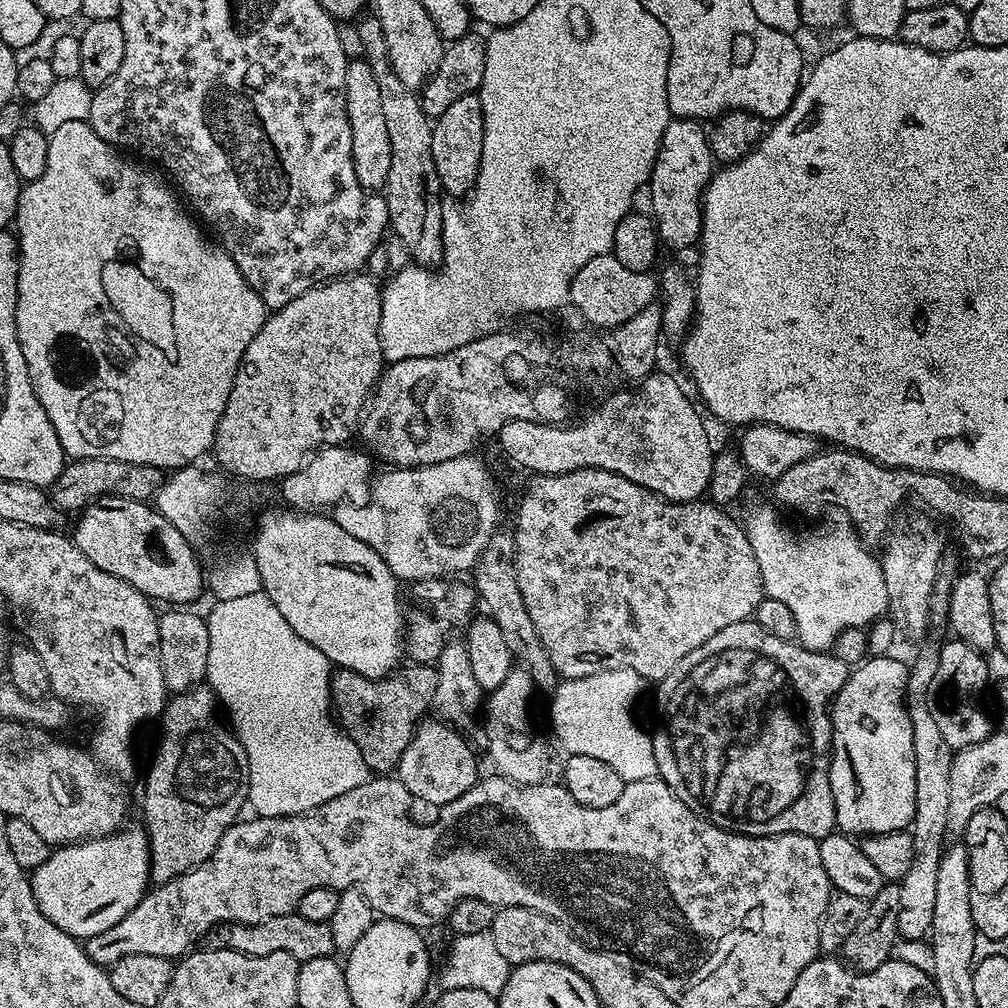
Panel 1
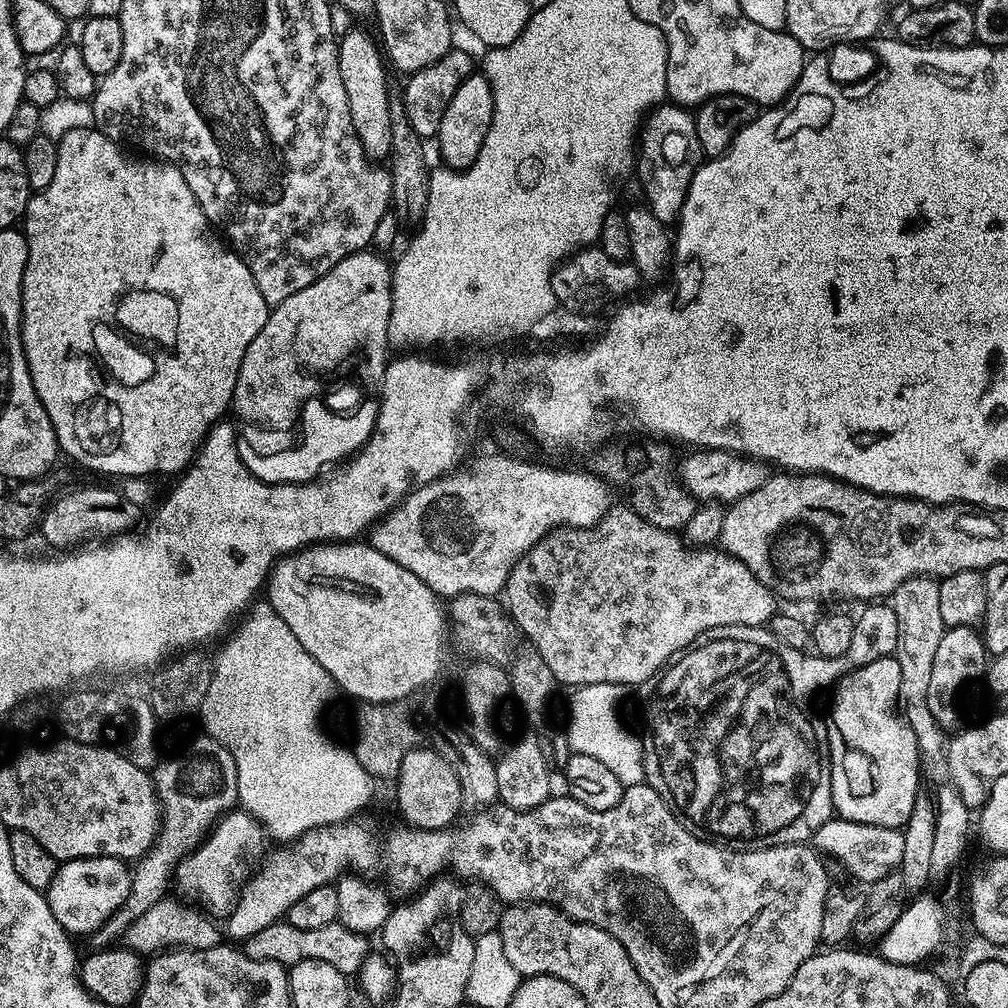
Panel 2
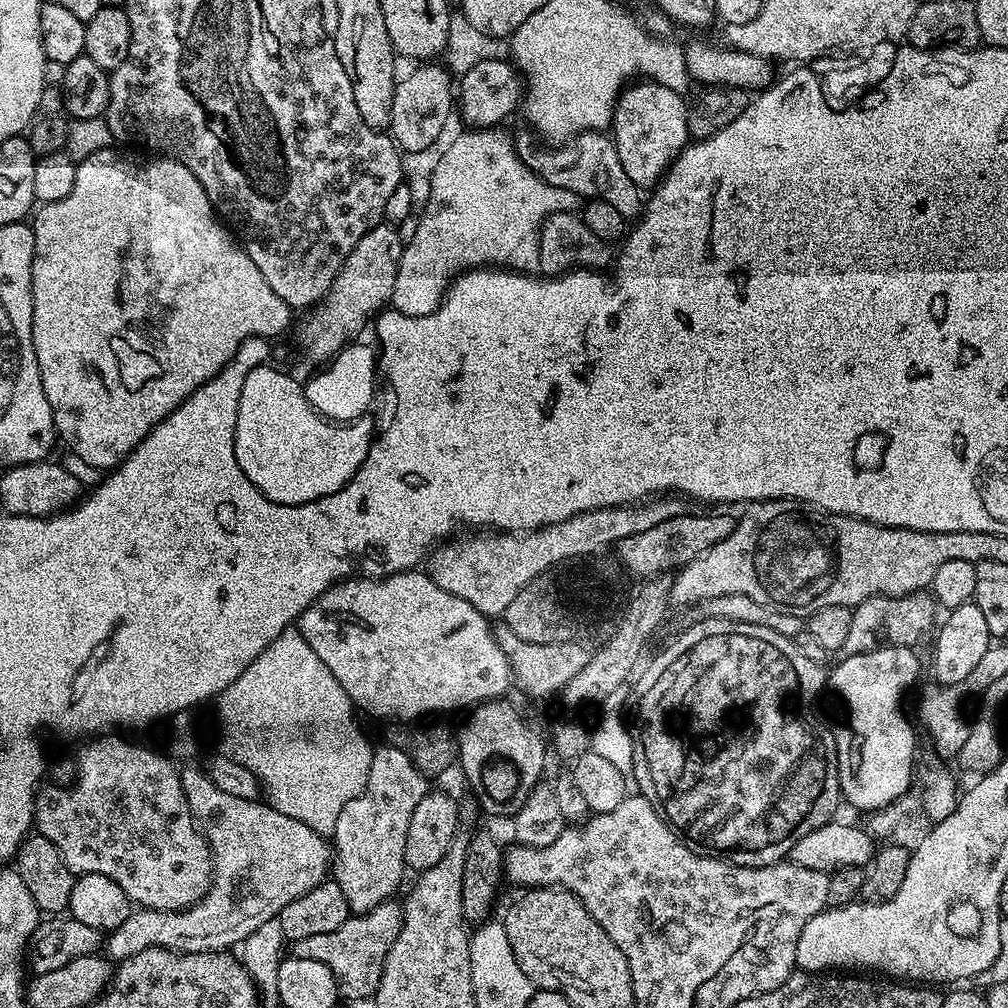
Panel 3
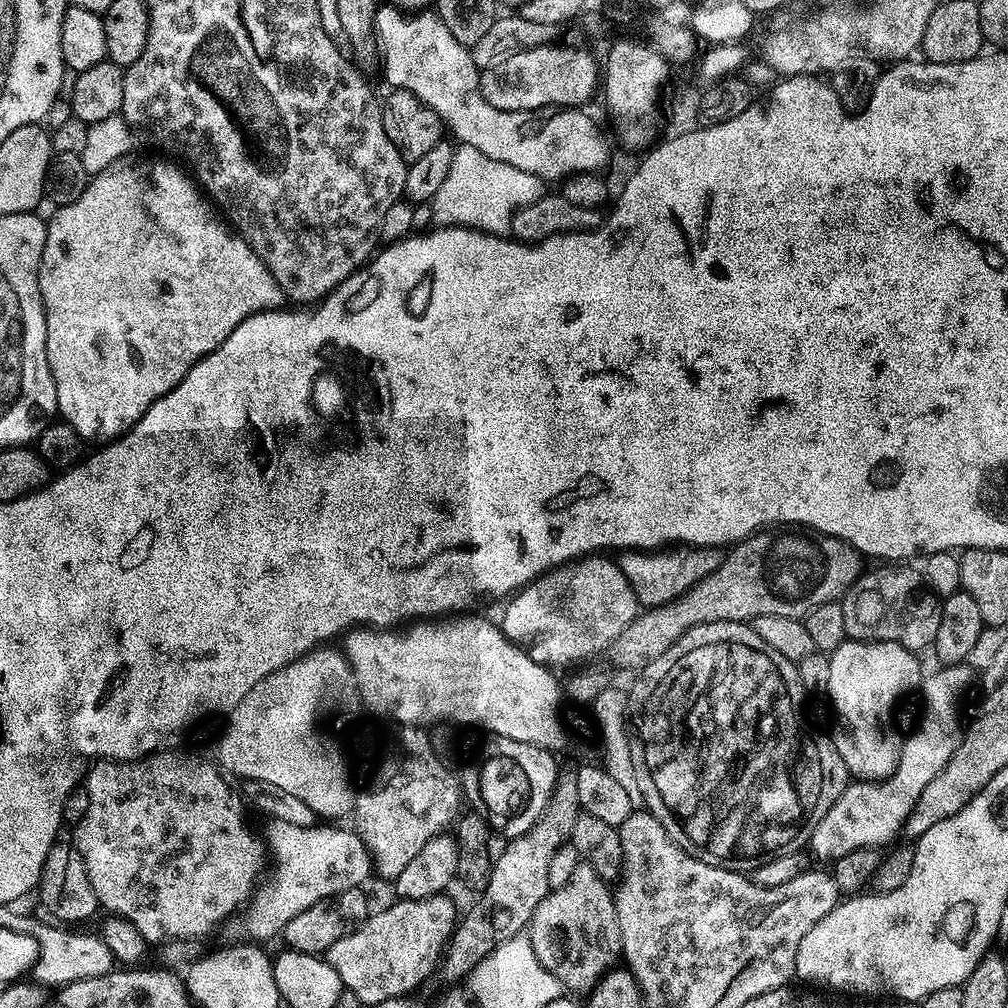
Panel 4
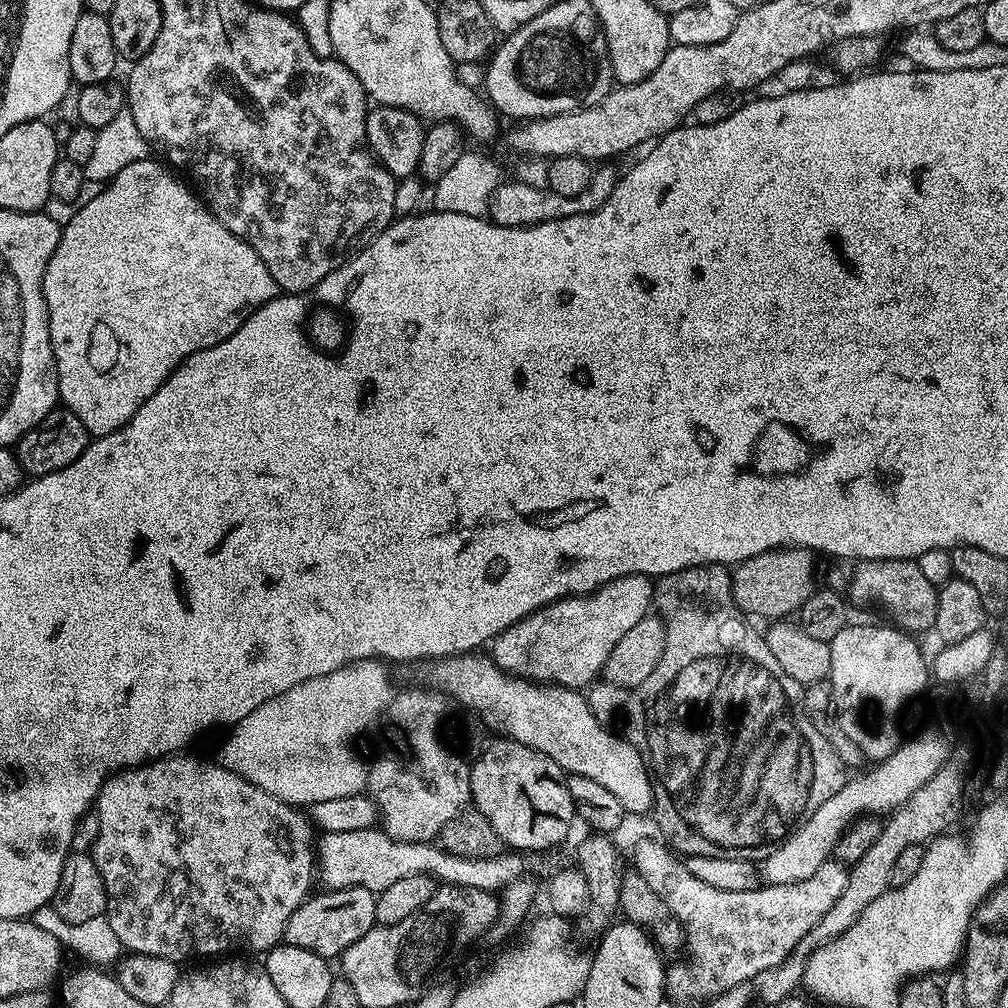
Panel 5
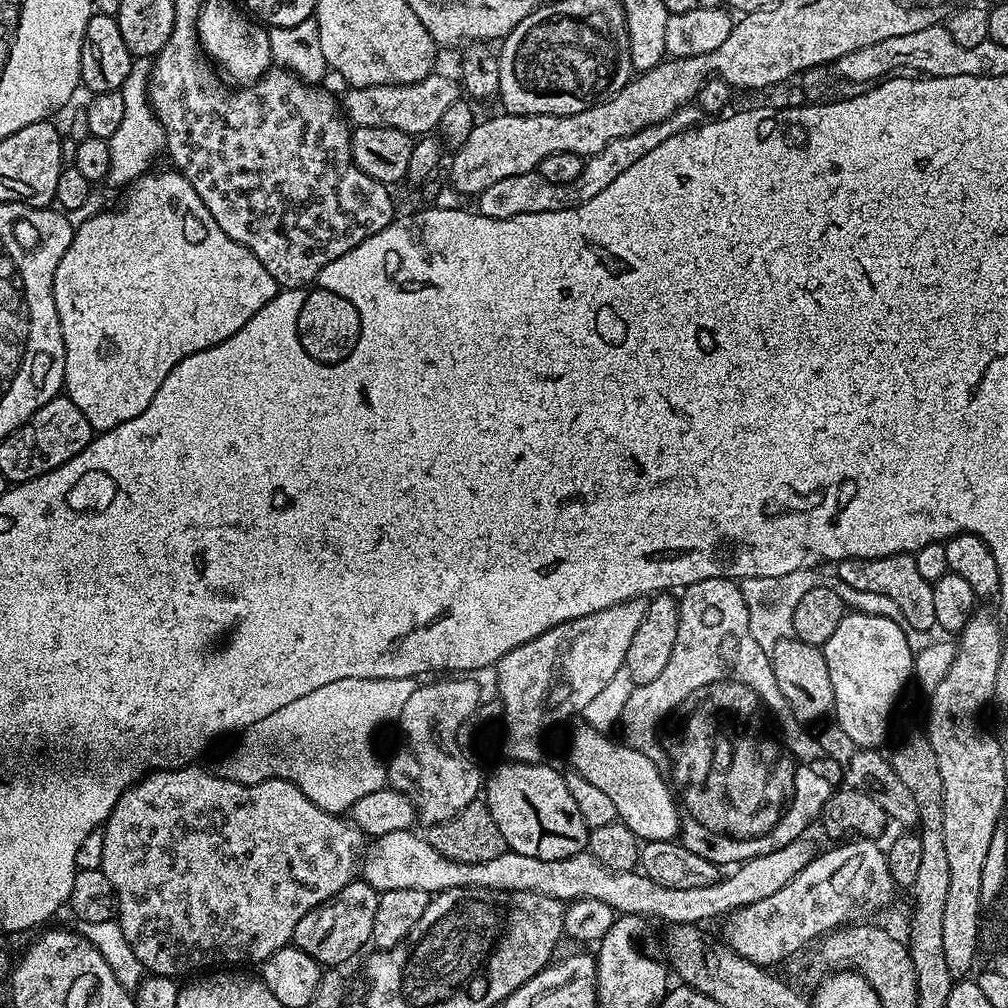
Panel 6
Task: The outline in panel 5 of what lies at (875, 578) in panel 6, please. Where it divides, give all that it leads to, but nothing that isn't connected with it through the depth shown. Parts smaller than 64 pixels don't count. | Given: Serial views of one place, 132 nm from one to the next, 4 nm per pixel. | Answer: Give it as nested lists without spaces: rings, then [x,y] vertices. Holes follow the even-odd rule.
[[[861,560],[855,565],[856,577],[851,577],[852,600],[856,604],[873,604],[889,616],[895,627],[909,633],[929,631],[936,623],[937,588],[918,570],[915,560]]]

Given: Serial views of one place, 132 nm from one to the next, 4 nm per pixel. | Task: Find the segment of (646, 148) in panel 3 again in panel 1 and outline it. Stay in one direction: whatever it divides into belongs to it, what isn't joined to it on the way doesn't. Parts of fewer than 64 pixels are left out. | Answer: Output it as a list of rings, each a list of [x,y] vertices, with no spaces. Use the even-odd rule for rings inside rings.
[[[672,119],[662,134],[660,149],[652,167],[652,209],[650,215],[660,235],[661,245],[668,248],[688,248],[697,243],[702,230],[704,191],[714,175],[714,159],[709,133],[702,130],[701,121]]]

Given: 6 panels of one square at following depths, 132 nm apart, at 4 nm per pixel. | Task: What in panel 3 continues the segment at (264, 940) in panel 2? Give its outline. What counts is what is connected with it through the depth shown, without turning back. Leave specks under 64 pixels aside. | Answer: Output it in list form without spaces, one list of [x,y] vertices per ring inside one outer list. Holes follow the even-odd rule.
[[[395,899],[386,900],[374,910],[349,915],[348,920],[342,922],[338,930],[330,930],[330,934],[313,934],[311,938],[293,940],[290,944],[291,955],[327,965],[337,976],[343,991],[345,988],[350,995],[375,997],[376,987],[384,976],[384,963],[404,924],[403,907],[396,903]]]

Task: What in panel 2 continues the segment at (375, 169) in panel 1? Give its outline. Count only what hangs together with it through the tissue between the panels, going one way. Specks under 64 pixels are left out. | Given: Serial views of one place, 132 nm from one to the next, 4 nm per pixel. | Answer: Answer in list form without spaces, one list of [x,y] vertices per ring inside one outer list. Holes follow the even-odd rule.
[[[359,30],[350,31],[341,37],[338,66],[342,70],[342,82],[346,86],[346,102],[350,102],[350,122],[354,122],[354,130],[362,142],[365,154],[373,161],[380,162],[392,150],[390,106],[394,100],[393,97],[388,97],[389,69],[386,67],[385,53],[381,45],[373,40]]]

